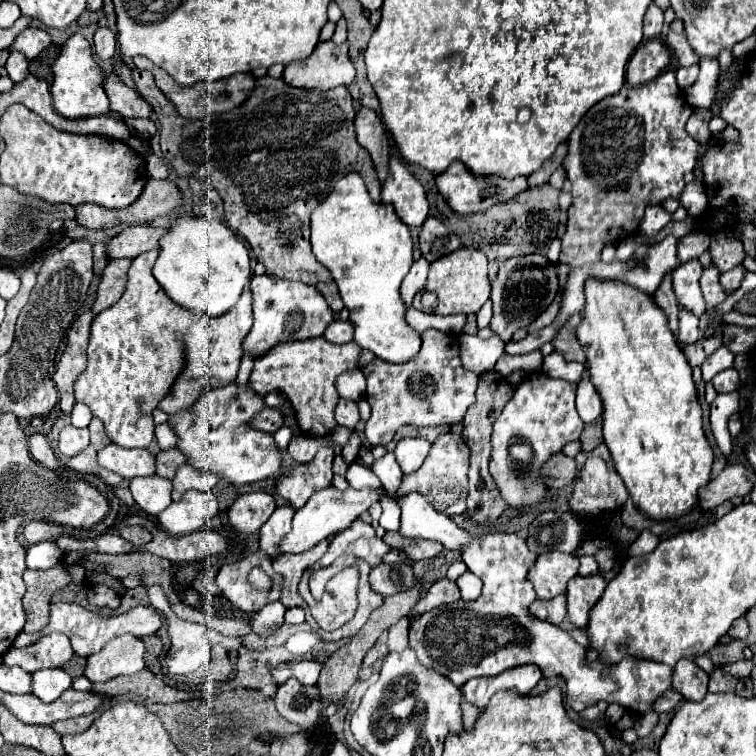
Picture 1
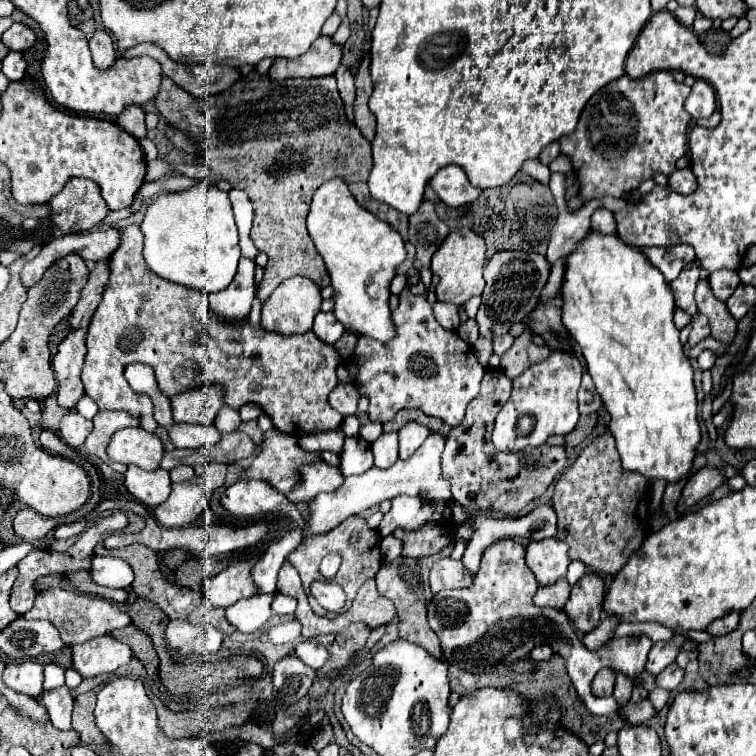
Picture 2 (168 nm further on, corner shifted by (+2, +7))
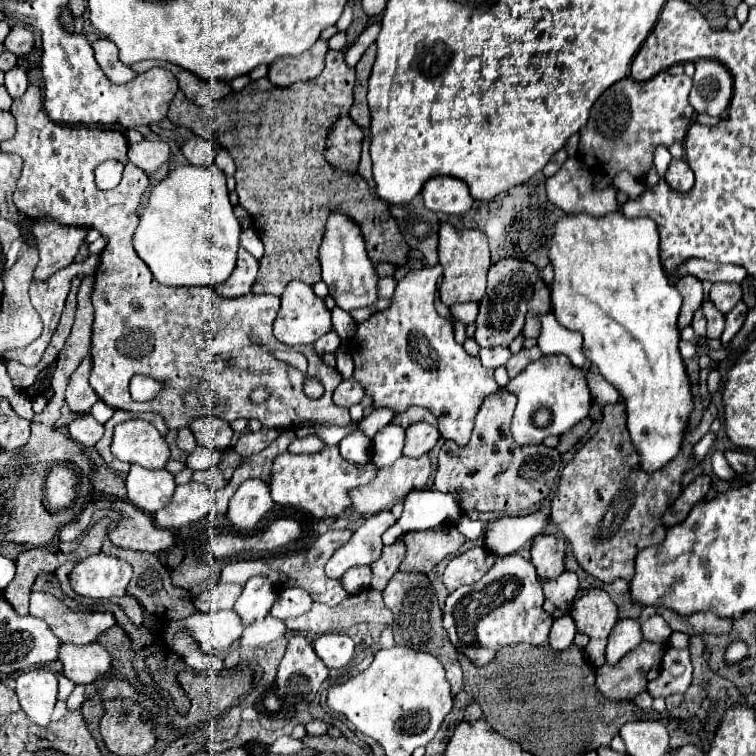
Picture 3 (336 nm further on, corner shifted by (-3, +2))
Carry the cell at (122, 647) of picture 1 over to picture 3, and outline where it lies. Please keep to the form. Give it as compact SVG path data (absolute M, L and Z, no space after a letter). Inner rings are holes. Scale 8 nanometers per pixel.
M62 644L58 660L64 664L64 676L74 684L92 684L112 668L110 652L98 644Z

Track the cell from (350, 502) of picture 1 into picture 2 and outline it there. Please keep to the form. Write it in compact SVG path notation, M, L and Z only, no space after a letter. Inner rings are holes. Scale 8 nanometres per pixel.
M431 433L425 443L417 449L417 453L409 459L397 459L397 463L393 463L387 469L379 469L379 467L371 467L369 471L365 471L363 475L357 477L347 477L343 481L343 485L339 489L335 489L333 493L319 493L317 499L313 499L309 503L309 511L311 515L307 517L307 525L315 535L327 533L333 527L337 527L339 523L343 523L347 517L357 515L365 509L377 507L381 501L385 499L393 499L395 495L415 495L421 499L451 499L451 491L449 491L449 483L445 481L443 473L441 473L441 451L443 451L445 439L439 433Z

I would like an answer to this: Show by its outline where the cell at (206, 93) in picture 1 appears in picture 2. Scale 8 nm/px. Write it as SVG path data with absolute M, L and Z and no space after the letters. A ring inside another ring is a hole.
M141 43L123 53L125 59L133 59L141 55L149 55L157 59L163 67L163 75L171 77L183 91L191 93L193 97L219 95L239 79L239 71L235 67L227 67L227 65L207 67L207 65L175 63L167 57L167 53L161 51L161 47L155 47L153 43Z

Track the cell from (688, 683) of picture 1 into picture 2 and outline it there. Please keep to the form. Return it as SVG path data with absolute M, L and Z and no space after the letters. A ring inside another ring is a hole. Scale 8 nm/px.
M671 663L671 665L667 665L667 667L655 677L655 683L661 685L661 687L665 687L665 689L669 689L669 691L673 691L673 689L677 689L679 683L683 681L683 675L685 675L685 671L683 671L677 663Z

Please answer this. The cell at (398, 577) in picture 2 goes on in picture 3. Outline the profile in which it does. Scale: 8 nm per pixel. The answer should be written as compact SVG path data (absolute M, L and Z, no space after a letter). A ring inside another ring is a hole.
M396 572L392 576L392 580L388 582L388 586L382 592L386 606L392 610L394 614L394 640L398 646L408 646L414 650L422 650L422 652L430 652L432 656L436 656L444 670L446 670L446 678L452 684L452 692L456 694L462 686L462 670L458 664L458 652L454 650L454 646L450 644L444 628L442 628L442 610L438 606L436 600L436 590L432 588L430 580L426 574L420 572Z

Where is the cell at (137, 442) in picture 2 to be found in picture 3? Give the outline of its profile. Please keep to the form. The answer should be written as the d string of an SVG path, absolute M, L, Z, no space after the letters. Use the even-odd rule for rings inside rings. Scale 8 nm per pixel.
M128 420L114 428L112 454L128 464L140 464L150 470L160 470L170 460L170 450L164 438L146 420Z

